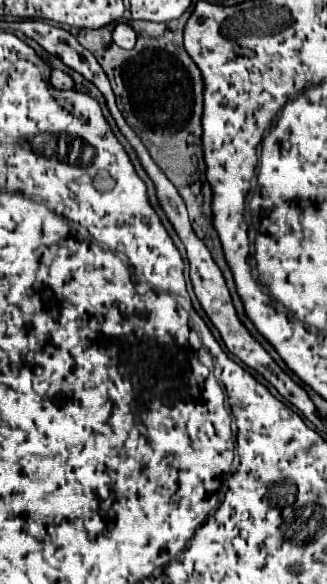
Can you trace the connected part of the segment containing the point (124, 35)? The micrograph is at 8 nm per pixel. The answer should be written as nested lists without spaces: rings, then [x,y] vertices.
[[[117,24],[115,30],[113,30],[113,42],[119,46],[119,48],[125,48],[125,50],[131,50],[135,46],[135,32],[129,24]]]

